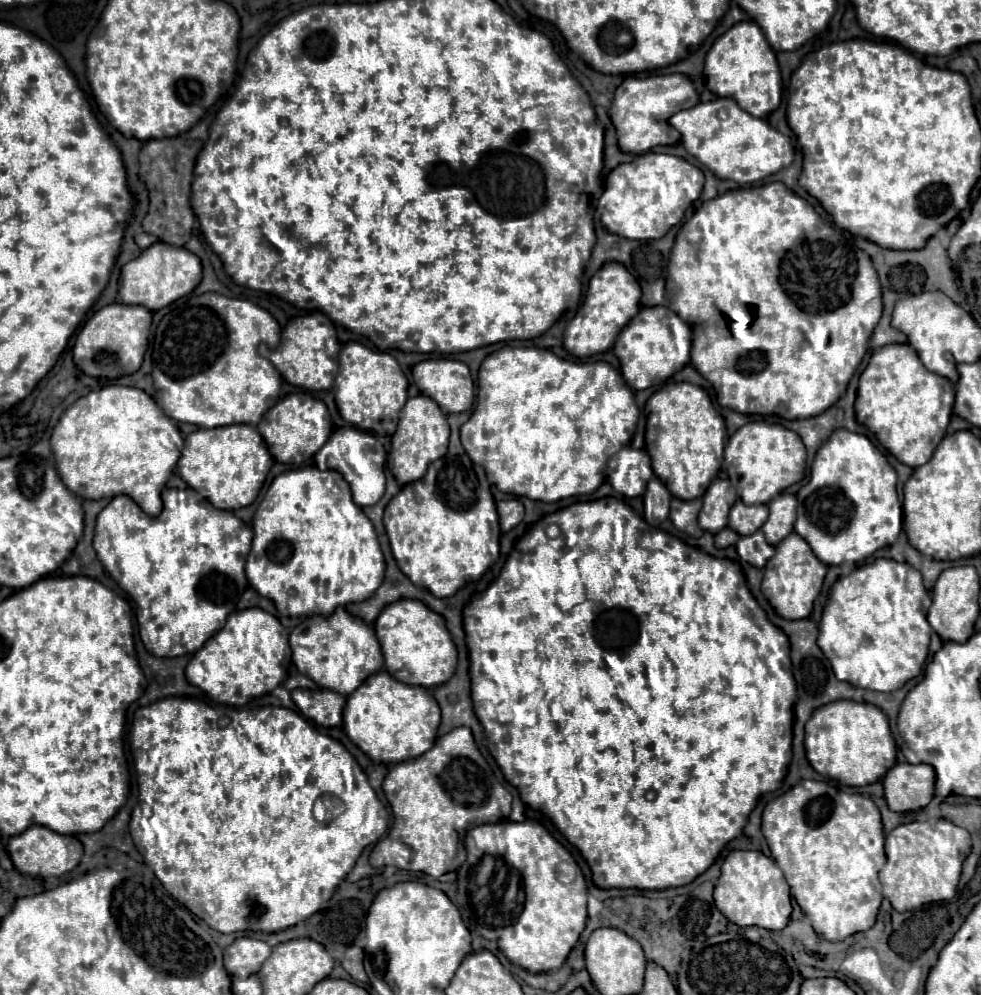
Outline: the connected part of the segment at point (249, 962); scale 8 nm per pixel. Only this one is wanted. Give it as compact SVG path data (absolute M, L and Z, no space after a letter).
M239 937L225 949L225 969L229 975L245 979L261 969L269 953L271 949L265 941Z

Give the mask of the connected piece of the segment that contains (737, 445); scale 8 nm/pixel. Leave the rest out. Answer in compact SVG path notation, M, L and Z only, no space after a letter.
M753 421L737 429L725 447L725 469L737 495L747 505L765 505L783 489L805 479L807 451L801 437L783 425Z

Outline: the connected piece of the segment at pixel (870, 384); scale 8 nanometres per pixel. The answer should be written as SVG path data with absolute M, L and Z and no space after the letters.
M885 345L873 351L869 365L859 377L855 415L897 461L919 467L931 459L935 447L945 437L953 401L953 383L927 371L913 347Z

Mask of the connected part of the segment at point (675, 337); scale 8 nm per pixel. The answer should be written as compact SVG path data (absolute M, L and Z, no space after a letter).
M643 307L621 331L617 337L617 343L613 347L619 363L621 363L621 373L627 381L627 385L633 391L641 391L647 387L653 387L657 383L667 381L671 375L681 371L689 363L689 349L691 349L691 329L685 321L681 321L679 316L667 307Z

